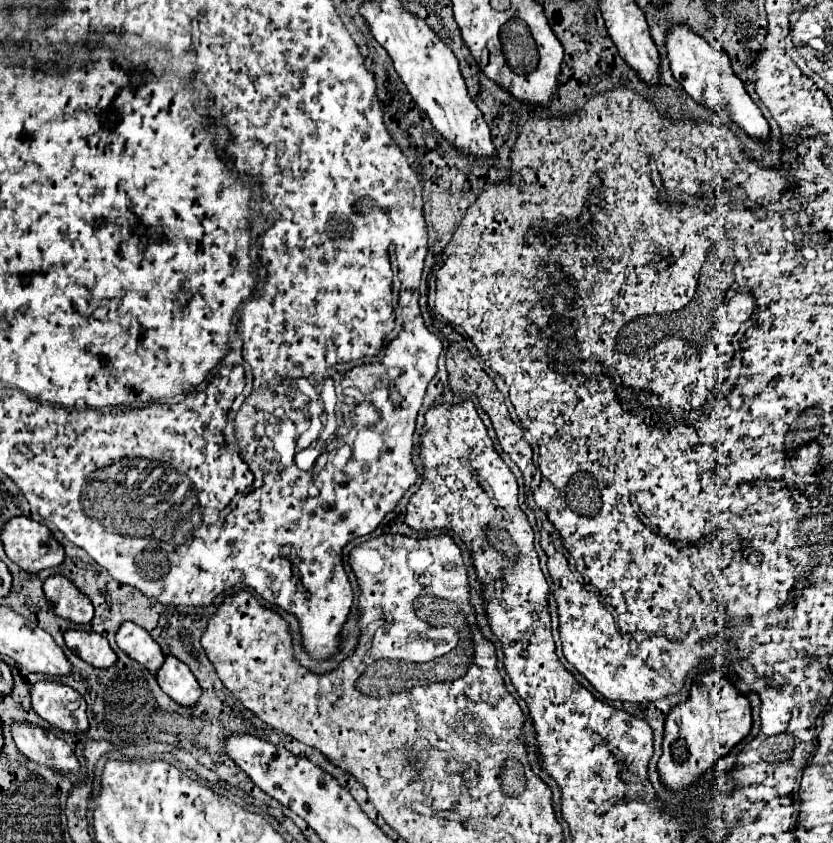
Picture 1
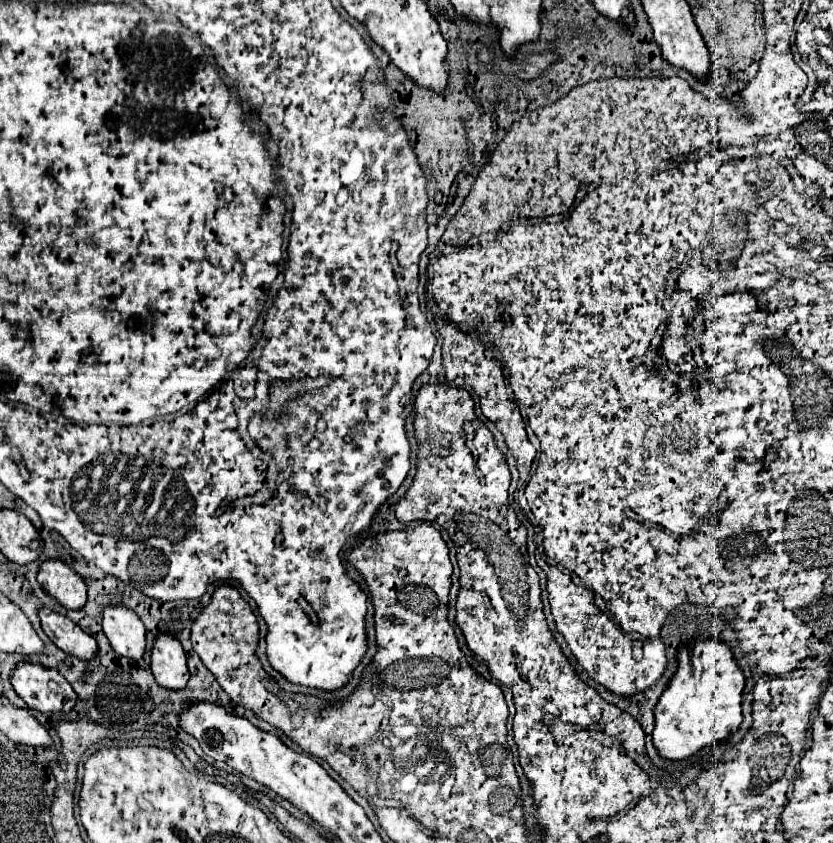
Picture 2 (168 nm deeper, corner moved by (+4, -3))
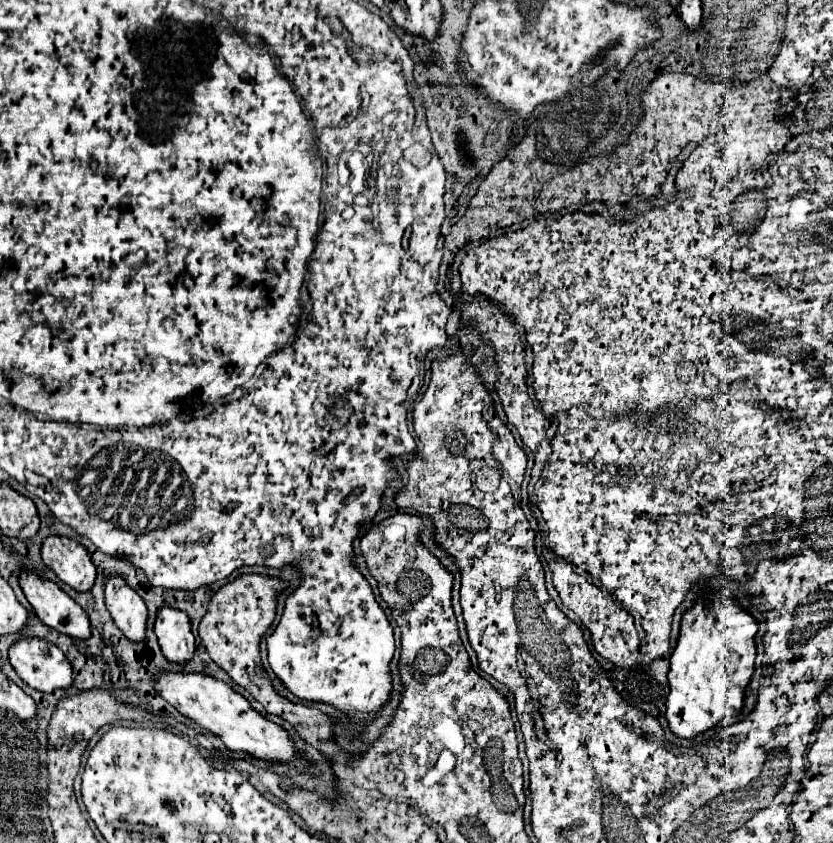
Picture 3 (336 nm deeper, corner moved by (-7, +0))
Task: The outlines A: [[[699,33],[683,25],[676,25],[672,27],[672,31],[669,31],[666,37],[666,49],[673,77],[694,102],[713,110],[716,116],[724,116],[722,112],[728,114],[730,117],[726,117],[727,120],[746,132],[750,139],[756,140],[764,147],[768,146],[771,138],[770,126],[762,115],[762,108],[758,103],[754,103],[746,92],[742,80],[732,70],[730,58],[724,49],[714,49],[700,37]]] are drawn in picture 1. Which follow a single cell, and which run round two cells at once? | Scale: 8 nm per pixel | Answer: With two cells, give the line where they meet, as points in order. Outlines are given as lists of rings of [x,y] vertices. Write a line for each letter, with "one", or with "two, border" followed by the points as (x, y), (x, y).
A: one

